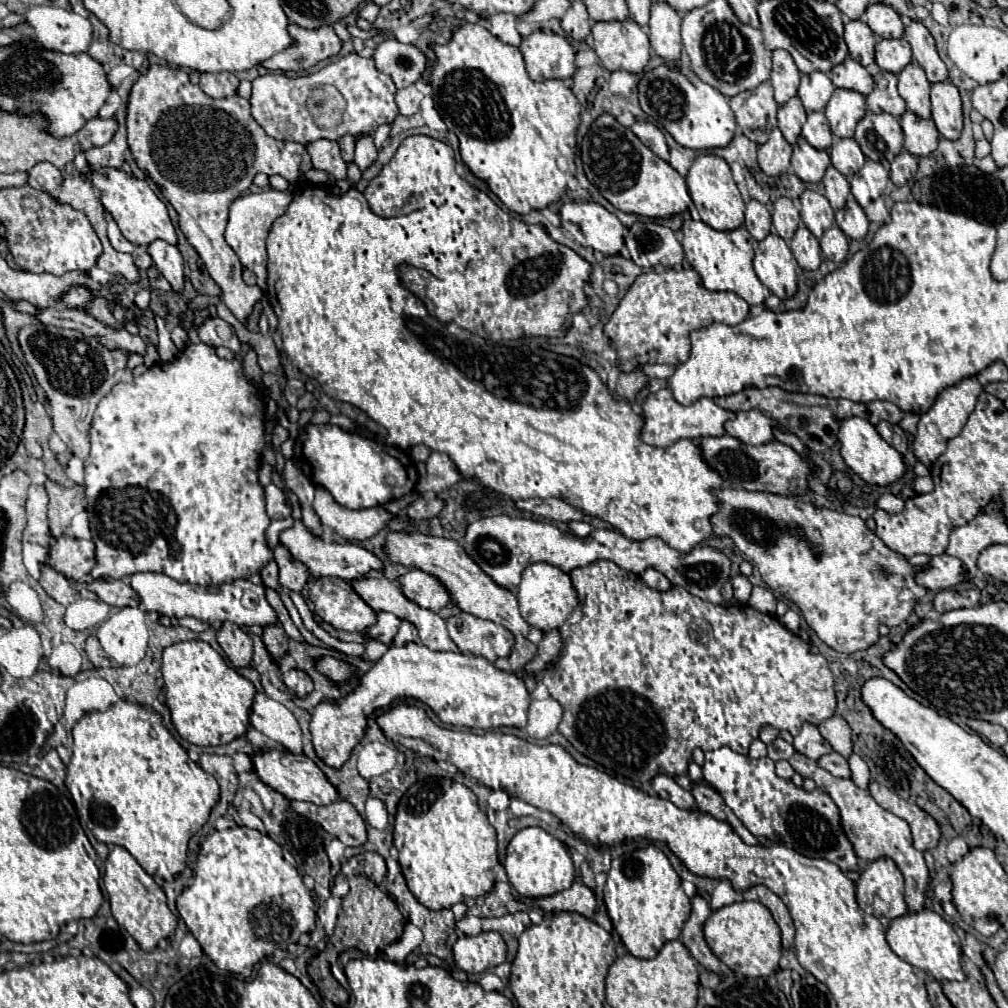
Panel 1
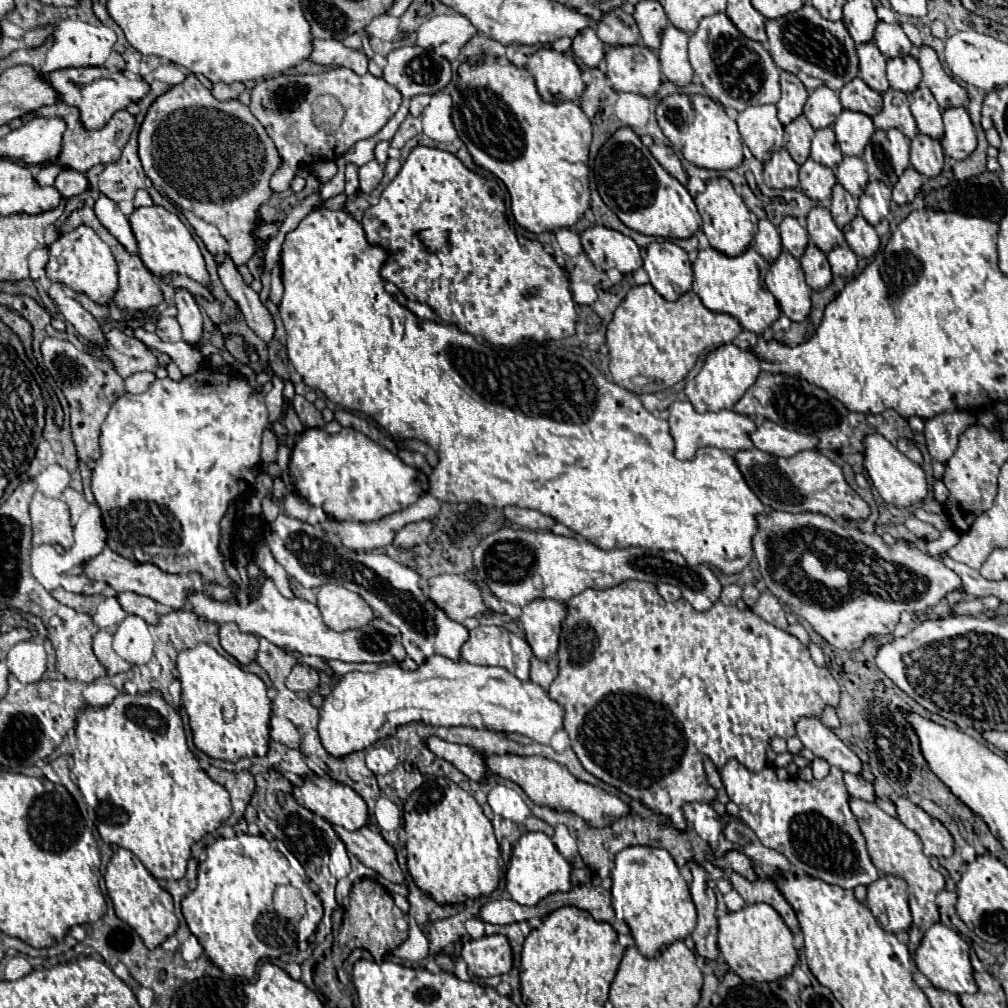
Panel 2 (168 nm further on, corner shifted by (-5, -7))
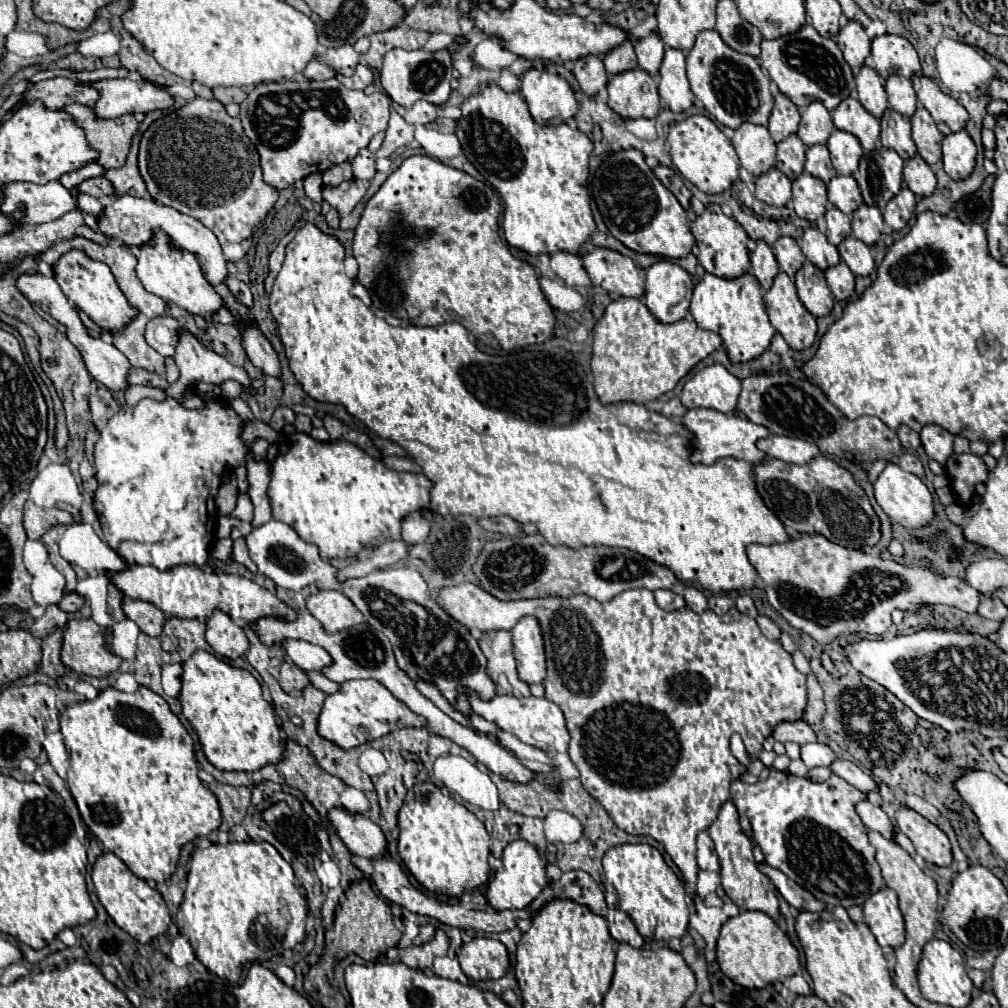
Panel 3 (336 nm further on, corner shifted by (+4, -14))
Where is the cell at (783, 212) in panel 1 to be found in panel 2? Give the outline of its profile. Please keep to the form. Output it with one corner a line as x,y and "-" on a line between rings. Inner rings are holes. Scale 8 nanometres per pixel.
786,217
782,225
778,227
780,237
782,237
782,247
792,253
792,257
802,257
806,245
808,245
808,231
798,223
794,217

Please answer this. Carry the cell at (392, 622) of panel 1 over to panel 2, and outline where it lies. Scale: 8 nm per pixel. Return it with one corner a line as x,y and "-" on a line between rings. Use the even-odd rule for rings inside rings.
264,579
258,599
248,607
240,607
238,603
218,603
208,599
204,593
194,593
188,597
188,609
192,609
200,619
218,625
234,621
244,633
254,633
286,651
298,651
300,655
318,655
344,663
402,663
406,659
404,647
400,643
400,631
388,625
384,619
376,617
360,629
346,629
340,633
332,631
324,625
316,603
300,597
288,599
280,595
272,579

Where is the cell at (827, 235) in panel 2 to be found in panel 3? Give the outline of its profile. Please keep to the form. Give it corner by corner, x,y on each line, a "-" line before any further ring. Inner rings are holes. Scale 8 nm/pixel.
807,226
801,236
801,250
805,258
819,270
827,270
831,264
839,262
837,248
827,240
827,236
817,226

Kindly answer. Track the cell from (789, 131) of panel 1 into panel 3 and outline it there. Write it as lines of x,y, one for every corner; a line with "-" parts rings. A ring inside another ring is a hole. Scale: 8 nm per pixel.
797,134
787,136
777,144
777,168
789,178
795,180
803,172
807,146
801,142

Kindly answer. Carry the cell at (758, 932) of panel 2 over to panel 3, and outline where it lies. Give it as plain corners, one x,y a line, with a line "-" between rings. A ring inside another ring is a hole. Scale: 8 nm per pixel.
749,910
729,918
721,926
721,934
717,938
717,962
727,978
745,988
765,988
767,984
783,982
801,968
799,952
789,942
787,934
765,912

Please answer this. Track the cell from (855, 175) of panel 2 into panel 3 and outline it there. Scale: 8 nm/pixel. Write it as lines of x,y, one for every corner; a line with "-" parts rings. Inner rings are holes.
837,174
835,178
831,178
831,182
827,184
827,194
829,194
829,202
847,214
853,214
855,208
863,204
859,186
855,184
853,176

